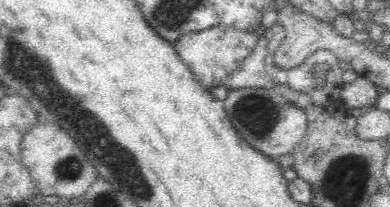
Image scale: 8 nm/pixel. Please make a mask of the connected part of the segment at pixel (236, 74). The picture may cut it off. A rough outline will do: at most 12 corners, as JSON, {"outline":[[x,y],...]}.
{"outline":[[258,35],[254,51],[224,79],[228,91],[238,87],[272,87],[266,69],[268,41]]}

